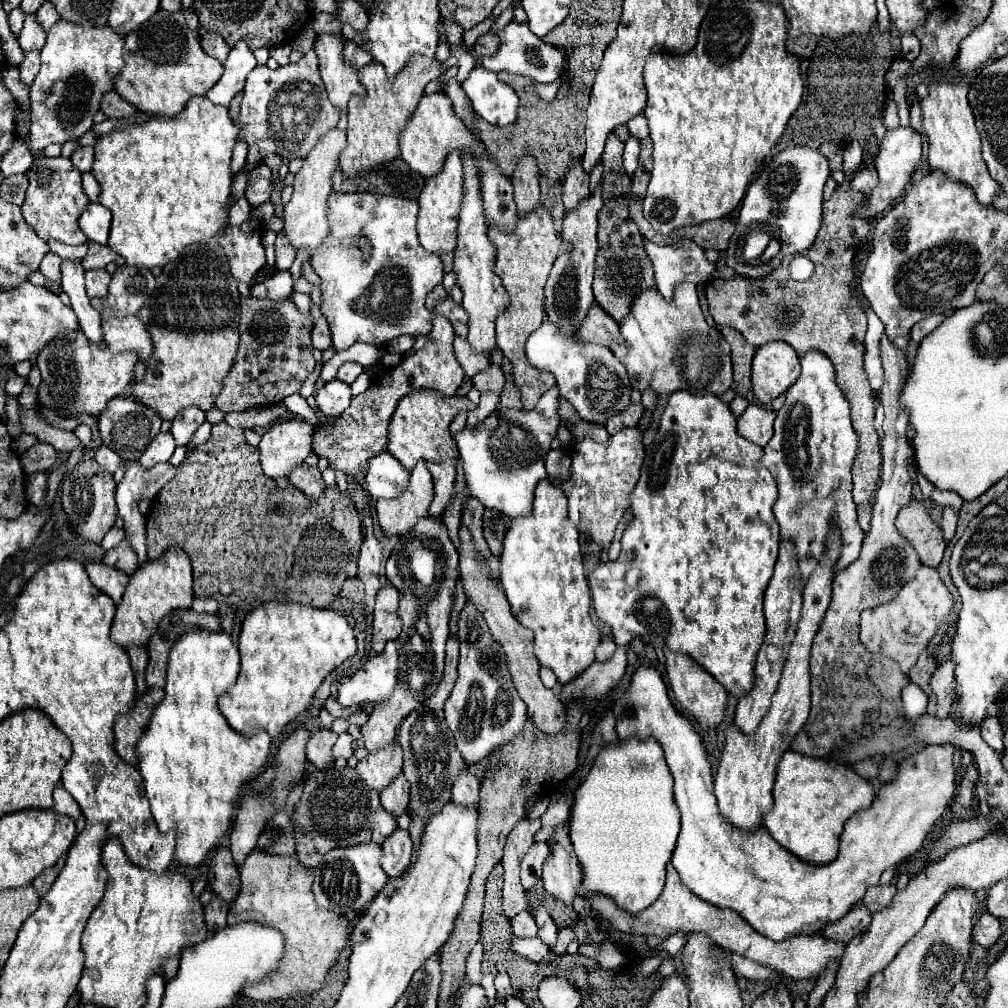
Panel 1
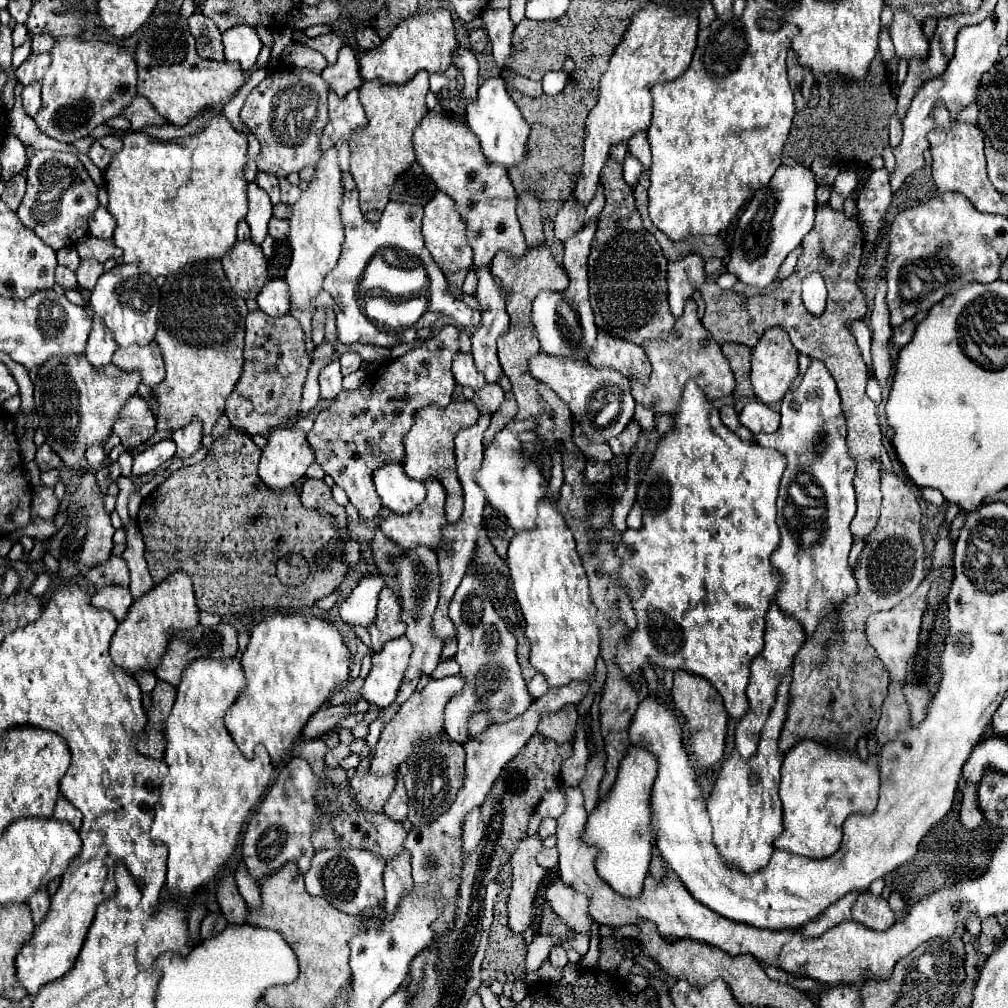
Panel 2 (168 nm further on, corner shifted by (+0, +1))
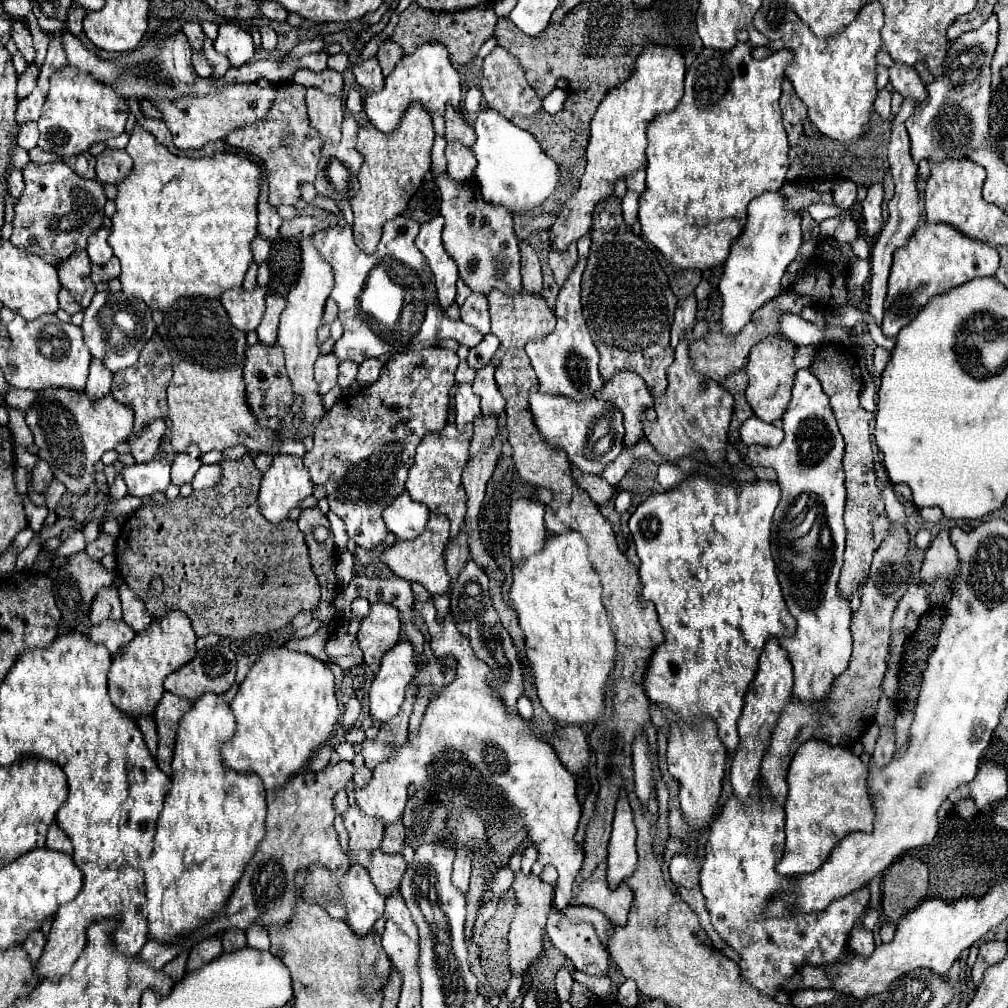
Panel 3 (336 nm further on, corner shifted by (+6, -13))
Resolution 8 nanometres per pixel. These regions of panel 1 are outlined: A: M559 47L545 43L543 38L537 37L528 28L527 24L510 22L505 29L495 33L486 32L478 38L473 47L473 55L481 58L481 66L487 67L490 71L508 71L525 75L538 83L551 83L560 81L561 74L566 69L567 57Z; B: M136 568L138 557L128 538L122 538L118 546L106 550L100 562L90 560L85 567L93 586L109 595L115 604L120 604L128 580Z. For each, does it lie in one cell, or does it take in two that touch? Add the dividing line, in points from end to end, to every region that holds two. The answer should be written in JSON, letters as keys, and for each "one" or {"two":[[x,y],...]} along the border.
{"A":{"two":[[497,34],[500,43],[499,49],[494,55],[487,55],[481,58]]},"B":{"two":[[100,561],[120,568],[129,576]]}}

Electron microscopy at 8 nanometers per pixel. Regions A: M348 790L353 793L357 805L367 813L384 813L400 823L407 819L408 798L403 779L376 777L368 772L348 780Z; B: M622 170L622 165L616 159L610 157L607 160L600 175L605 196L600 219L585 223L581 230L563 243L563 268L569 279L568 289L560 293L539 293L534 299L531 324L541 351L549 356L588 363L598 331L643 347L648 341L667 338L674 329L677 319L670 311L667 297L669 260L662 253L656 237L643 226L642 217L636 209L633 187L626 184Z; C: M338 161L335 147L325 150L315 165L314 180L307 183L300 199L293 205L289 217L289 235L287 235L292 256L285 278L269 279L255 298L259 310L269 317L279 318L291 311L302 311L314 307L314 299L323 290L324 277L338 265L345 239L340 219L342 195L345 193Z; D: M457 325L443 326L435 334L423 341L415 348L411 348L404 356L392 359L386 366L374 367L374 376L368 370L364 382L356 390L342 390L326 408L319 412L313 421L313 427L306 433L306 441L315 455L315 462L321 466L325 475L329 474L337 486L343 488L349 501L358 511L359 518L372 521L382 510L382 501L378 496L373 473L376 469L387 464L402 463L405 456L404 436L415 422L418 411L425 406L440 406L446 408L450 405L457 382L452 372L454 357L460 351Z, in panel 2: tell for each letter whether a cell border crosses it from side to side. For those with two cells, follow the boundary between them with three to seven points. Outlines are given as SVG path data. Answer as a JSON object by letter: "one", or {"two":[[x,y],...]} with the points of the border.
{"A":{"two":[[398,778],[383,805],[383,812]]},"B":{"two":[[597,221],[587,257],[587,275],[590,307],[595,326],[599,330]]},"C":{"two":[[285,278],[289,308],[291,310]]},"D":"one"}

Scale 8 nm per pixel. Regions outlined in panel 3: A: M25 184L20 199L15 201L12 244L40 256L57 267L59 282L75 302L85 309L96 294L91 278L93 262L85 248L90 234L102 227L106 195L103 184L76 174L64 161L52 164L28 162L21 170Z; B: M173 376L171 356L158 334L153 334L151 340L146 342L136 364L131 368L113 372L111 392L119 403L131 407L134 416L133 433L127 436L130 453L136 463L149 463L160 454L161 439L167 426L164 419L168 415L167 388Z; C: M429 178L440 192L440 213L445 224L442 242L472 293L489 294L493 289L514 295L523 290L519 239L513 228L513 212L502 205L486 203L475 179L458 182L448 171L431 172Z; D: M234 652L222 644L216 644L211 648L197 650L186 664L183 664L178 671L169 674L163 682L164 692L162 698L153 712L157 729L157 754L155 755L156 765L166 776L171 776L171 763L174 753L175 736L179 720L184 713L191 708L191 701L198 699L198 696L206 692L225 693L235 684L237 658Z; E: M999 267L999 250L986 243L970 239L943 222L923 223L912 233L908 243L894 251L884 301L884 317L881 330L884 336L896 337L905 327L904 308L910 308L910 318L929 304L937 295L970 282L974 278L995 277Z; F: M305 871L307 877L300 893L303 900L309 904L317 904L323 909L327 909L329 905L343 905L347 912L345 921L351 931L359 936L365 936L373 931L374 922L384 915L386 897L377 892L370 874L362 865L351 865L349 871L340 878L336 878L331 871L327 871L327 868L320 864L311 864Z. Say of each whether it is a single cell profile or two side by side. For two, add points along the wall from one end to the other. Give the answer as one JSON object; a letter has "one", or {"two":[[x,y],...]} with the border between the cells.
{"A":{"two":[[84,249],[74,251],[55,265]]},"B":{"two":[[163,419],[153,419],[133,433]]},"C":"one","D":{"two":[[164,691],[169,691],[179,697],[185,697],[190,701]]},"E":"one","F":"one"}

